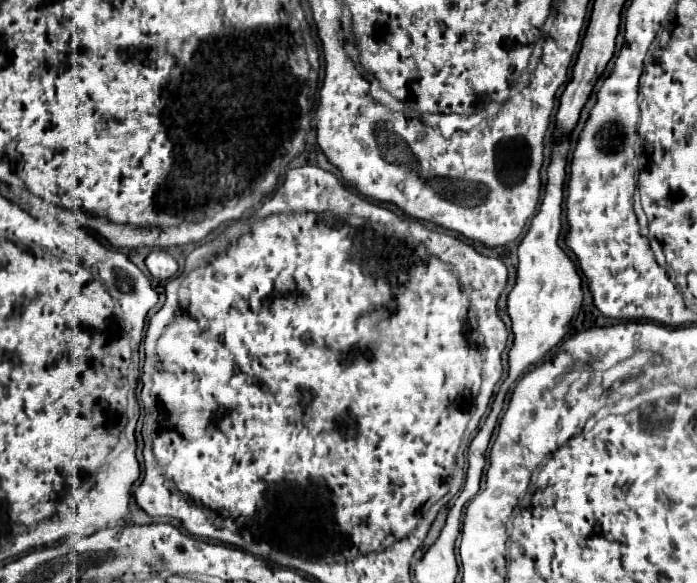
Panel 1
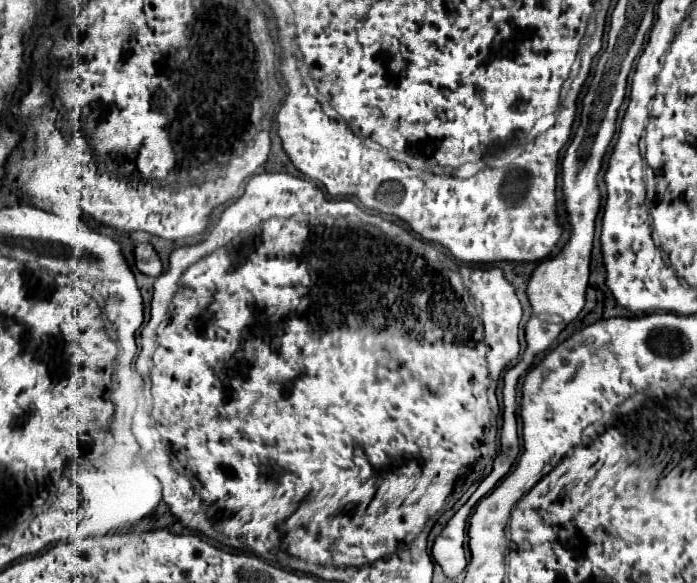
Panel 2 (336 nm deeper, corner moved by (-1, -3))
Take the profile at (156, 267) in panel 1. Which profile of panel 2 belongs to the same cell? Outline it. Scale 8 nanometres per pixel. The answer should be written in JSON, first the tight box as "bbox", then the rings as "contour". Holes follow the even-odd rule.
{"bbox":[133,242,163,278],"contour":[[[147,242],[137,244],[133,250],[133,256],[135,256],[137,270],[143,272],[145,276],[157,278],[163,272],[163,264],[161,264],[161,260],[159,260],[159,256],[151,244],[147,244]]]}

